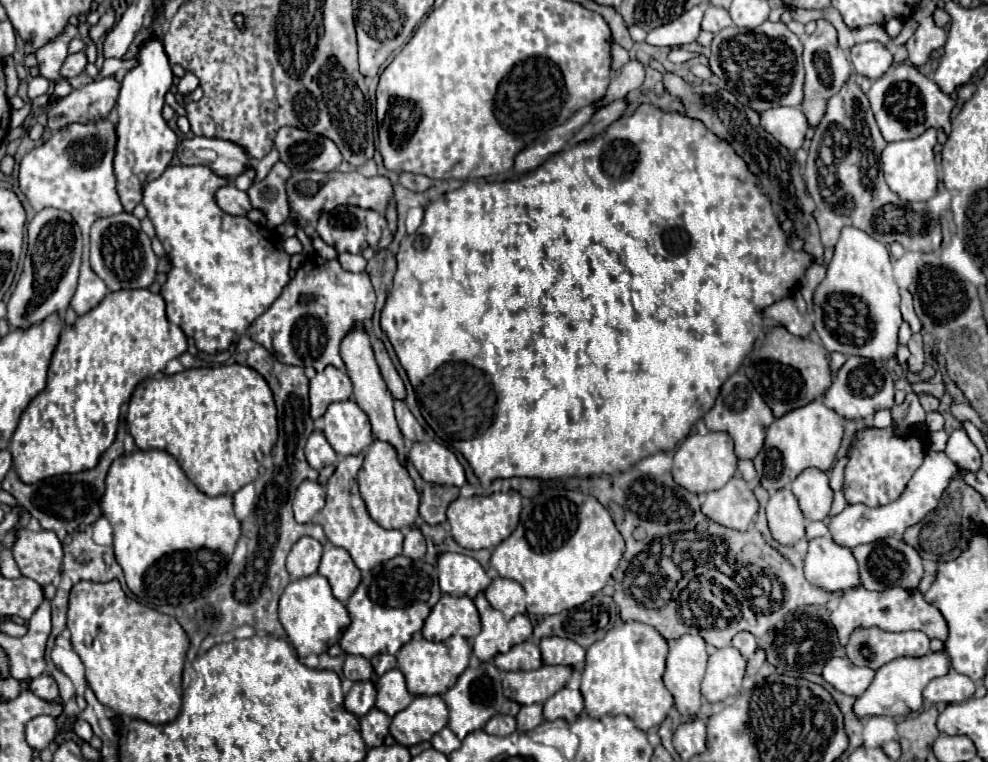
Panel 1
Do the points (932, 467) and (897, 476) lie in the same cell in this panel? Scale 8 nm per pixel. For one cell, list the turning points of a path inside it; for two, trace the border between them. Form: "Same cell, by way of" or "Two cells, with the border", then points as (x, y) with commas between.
Two cells, with the border (849, 504), (862, 504), (876, 508), (886, 506), (888, 503), (898, 499), (908, 481), (916, 472), (916, 469), (923, 463), (925, 450), (927, 450)

